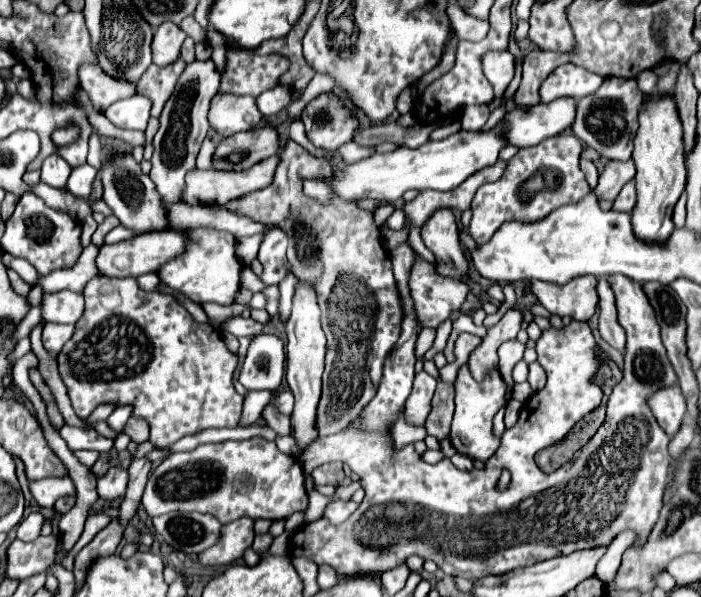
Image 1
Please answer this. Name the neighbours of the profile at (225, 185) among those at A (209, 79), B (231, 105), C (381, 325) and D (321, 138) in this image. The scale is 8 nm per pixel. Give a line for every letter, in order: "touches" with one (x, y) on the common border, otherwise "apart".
A: touches (184, 182)
B: apart
C: touches (257, 189)
D: apart

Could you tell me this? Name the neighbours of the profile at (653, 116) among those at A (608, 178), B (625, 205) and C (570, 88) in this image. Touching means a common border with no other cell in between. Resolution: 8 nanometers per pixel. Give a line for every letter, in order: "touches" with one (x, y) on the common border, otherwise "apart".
A: touches (635, 168)
B: touches (635, 196)
C: apart

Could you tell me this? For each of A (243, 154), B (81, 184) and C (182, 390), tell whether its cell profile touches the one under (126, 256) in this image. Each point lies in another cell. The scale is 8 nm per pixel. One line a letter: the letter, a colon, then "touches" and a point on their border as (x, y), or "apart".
A: apart
B: apart
C: touches (117, 278)

